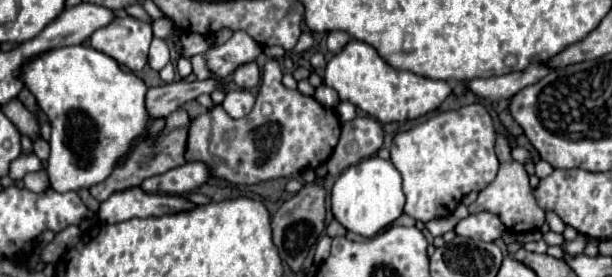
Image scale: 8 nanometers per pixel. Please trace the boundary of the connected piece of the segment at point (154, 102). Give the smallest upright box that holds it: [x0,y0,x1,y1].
[147,79,217,119]

